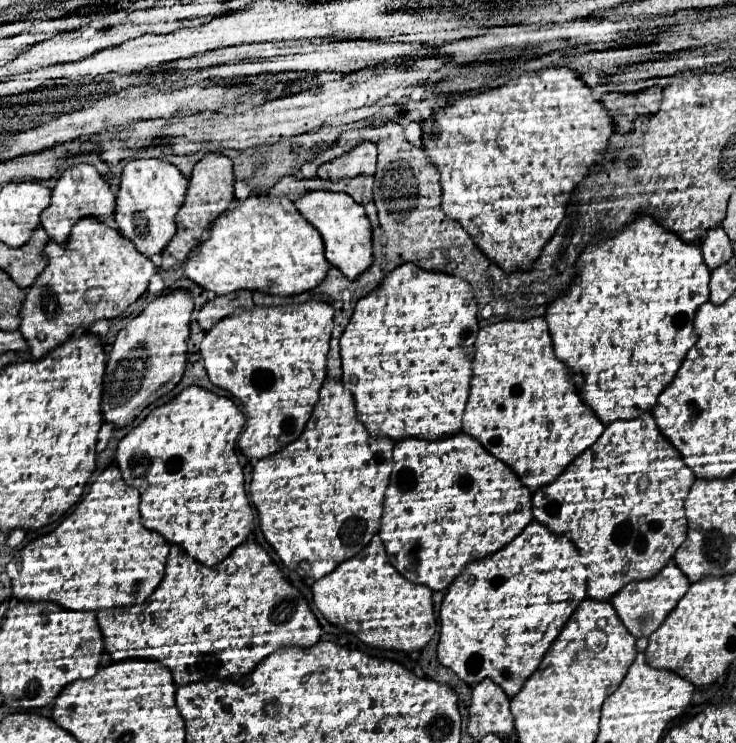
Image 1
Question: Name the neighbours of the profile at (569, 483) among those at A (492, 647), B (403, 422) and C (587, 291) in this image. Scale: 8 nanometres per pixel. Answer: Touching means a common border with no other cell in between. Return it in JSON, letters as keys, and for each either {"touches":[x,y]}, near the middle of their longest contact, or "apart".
{"A":{"touches":[575,546]},"B":"apart","C":{"touches":[628,419]}}

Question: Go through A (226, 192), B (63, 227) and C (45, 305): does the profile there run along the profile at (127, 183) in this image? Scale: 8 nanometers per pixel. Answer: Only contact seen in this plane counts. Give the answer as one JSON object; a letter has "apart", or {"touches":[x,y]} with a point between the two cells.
{"A":{"touches":[175,219]},"B":{"touches":[114,205]},"C":{"touches":[131,242]}}

